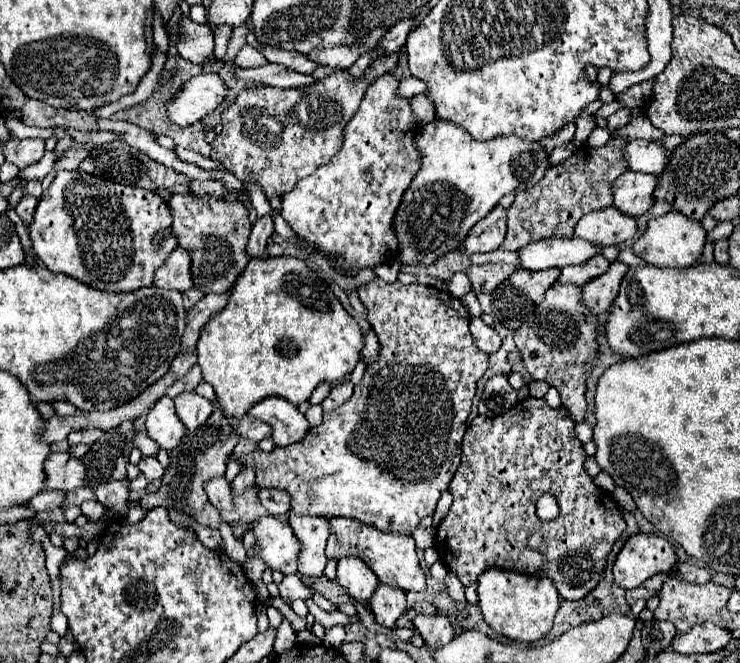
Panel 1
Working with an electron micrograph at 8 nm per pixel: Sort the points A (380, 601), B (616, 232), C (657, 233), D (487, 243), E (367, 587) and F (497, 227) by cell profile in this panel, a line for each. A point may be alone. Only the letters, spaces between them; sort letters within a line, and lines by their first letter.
A
B
C
D F
E

